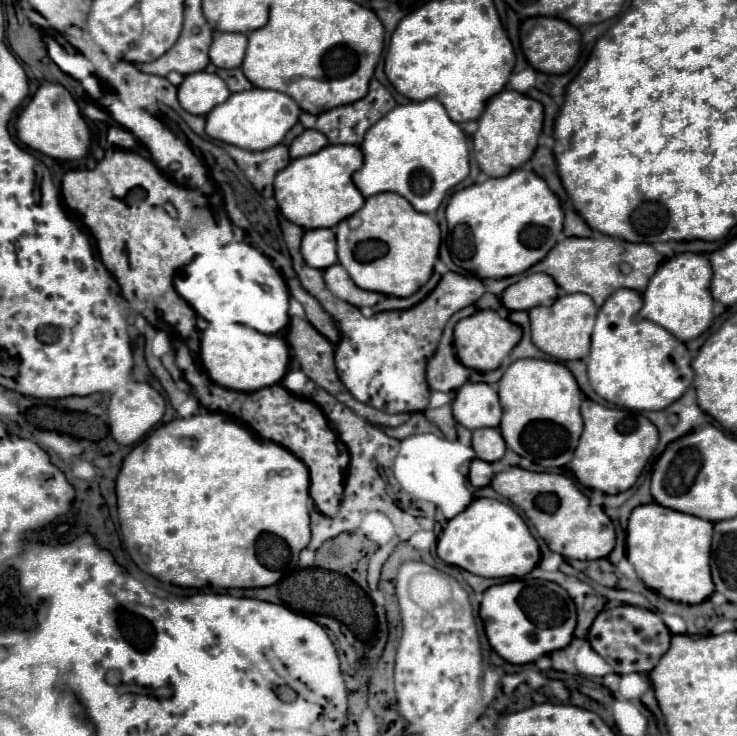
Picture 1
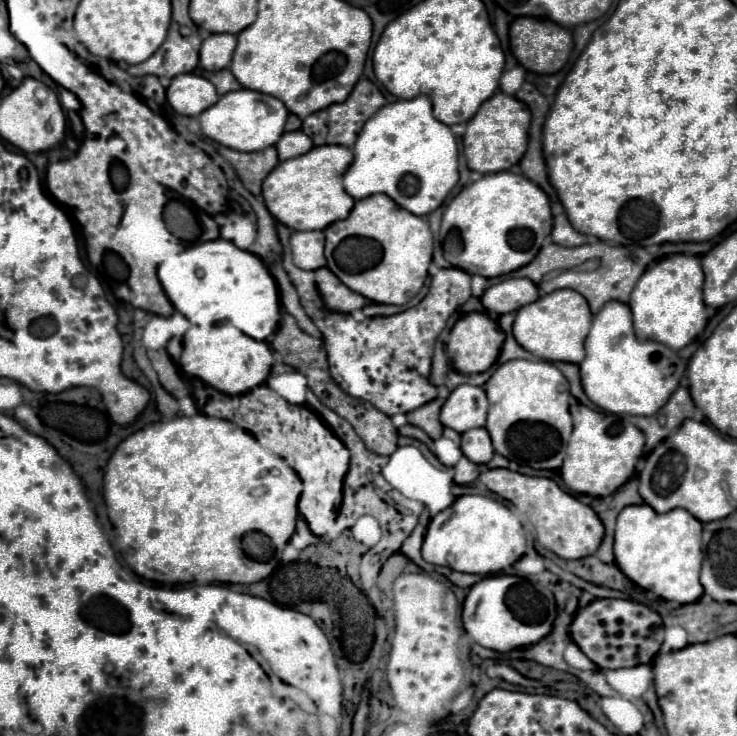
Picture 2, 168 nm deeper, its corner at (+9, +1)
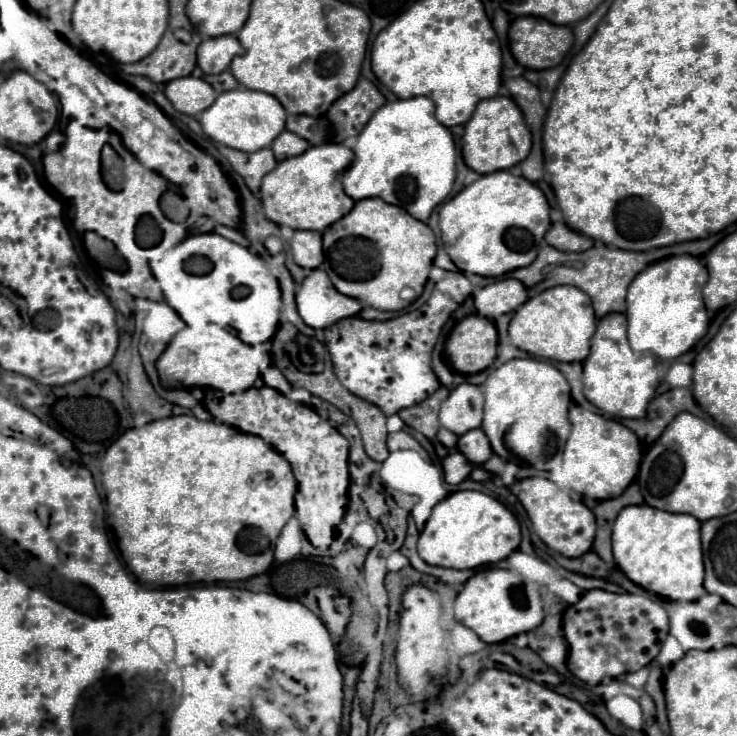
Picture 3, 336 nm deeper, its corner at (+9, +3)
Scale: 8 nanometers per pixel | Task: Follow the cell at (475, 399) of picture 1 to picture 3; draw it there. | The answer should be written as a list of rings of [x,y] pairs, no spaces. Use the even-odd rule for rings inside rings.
[[[461,384],[443,402],[439,422],[443,428],[461,436],[467,430],[479,428],[483,420],[483,392],[479,386]]]

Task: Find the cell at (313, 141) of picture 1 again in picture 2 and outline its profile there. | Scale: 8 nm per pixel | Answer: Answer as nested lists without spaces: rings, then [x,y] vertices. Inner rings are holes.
[[[301,130],[295,132],[285,132],[279,142],[275,144],[277,152],[279,152],[279,160],[289,160],[295,156],[301,156],[303,152],[309,152],[313,148],[313,140],[303,134]]]

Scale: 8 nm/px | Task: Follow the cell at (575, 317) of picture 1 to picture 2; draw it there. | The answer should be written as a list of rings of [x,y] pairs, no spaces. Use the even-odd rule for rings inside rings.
[[[555,290],[547,296],[541,296],[537,302],[523,306],[517,312],[513,334],[515,340],[537,358],[543,358],[547,362],[579,364],[585,356],[583,342],[589,328],[591,328],[591,312],[587,300],[575,290]]]

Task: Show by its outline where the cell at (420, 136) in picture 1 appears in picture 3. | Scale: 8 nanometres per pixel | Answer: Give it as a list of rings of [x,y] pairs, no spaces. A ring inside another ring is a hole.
[[[427,96],[381,106],[361,130],[353,152],[355,162],[343,176],[343,190],[353,200],[375,196],[401,206],[421,222],[449,196],[455,182],[455,142],[449,128],[437,122],[435,104]]]

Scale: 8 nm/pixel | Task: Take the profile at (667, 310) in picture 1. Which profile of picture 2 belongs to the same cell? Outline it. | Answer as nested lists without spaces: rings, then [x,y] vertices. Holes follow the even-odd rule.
[[[671,254],[667,258],[653,262],[635,284],[629,300],[637,338],[659,340],[661,344],[667,344],[669,348],[675,350],[681,350],[691,340],[695,340],[707,324],[701,286],[703,286],[703,270],[699,256]]]

